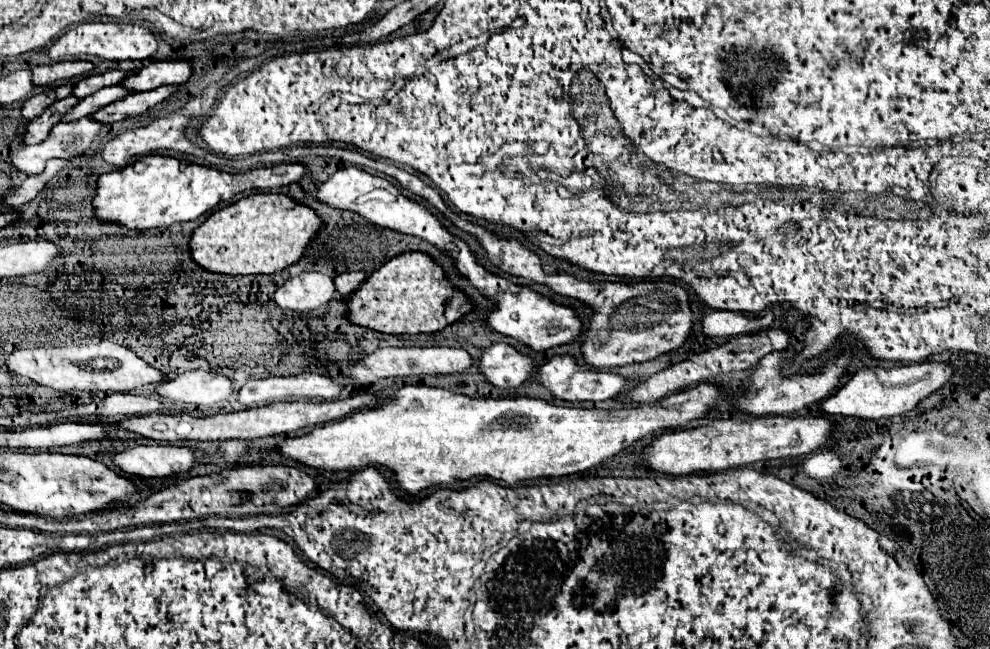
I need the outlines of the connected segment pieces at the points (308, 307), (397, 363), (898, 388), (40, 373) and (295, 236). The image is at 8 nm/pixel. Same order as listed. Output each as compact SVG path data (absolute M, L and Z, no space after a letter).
M303 272L287 280L277 292L275 302L279 308L309 312L331 302L337 292L333 280L319 272Z
M403 346L403 348L379 348L361 362L351 368L351 376L355 384L367 386L377 378L397 378L397 376L413 376L413 374L455 374L465 372L473 364L473 356L465 348L453 346Z
M915 362L891 368L867 366L859 368L857 374L841 390L823 400L819 408L831 416L843 414L857 418L891 418L915 408L919 400L945 386L951 380L951 376L953 368L947 362Z
M109 340L71 344L71 346L43 346L43 348L17 348L9 358L11 372L31 378L41 386L55 390L101 390L101 392L131 392L135 388L153 386L165 380L165 374L149 366L131 348L113 344Z
M251 194L239 202L213 212L203 226L195 228L191 236L193 260L211 272L223 274L273 274L285 270L303 258L303 252L317 238L323 226L323 218L309 206L295 202L287 194Z

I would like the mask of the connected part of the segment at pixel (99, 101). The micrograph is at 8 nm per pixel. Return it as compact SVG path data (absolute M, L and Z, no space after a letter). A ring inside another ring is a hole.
M121 84L103 88L103 90L99 90L99 92L91 94L91 96L87 96L87 98L83 98L73 110L69 110L69 112L65 114L63 120L65 120L65 122L69 122L69 120L79 120L79 118L89 116L89 114L97 112L99 108L103 108L103 106L115 102L115 100L123 100L123 98L129 96L129 94L131 94L131 92L129 92L125 86L121 86Z

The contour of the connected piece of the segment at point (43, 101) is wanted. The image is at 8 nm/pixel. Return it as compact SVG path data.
M45 92L45 94L35 94L35 96L31 96L31 98L23 104L21 114L23 114L23 118L33 120L33 118L41 116L41 112L43 112L45 108L49 108L49 104L53 104L55 100L57 100L57 98L51 98L47 92Z

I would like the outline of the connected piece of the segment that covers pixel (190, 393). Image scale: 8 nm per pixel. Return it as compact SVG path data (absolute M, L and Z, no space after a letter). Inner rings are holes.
M189 370L189 372L177 374L173 380L163 382L157 388L157 392L177 402L211 406L231 398L235 390L233 390L233 380L223 374L215 374L207 370Z

